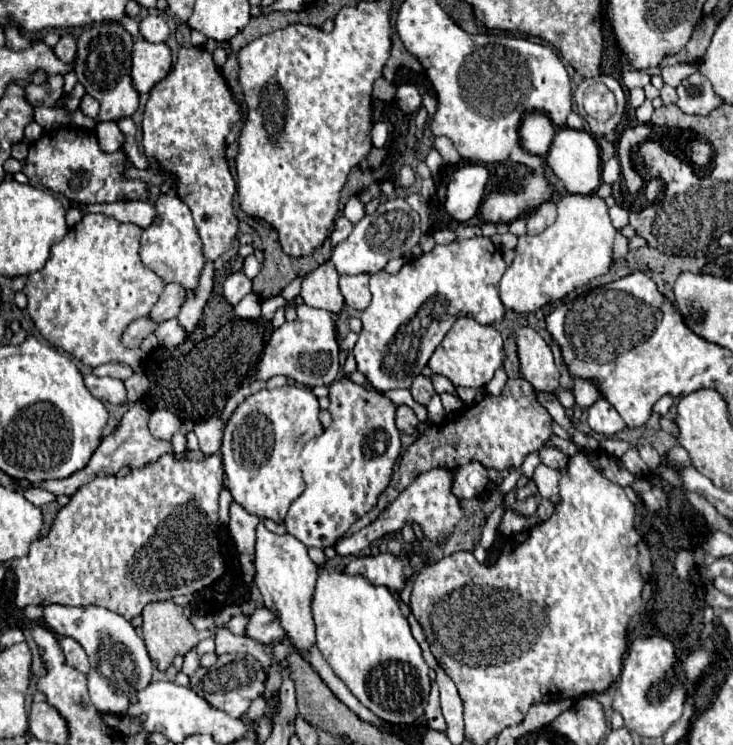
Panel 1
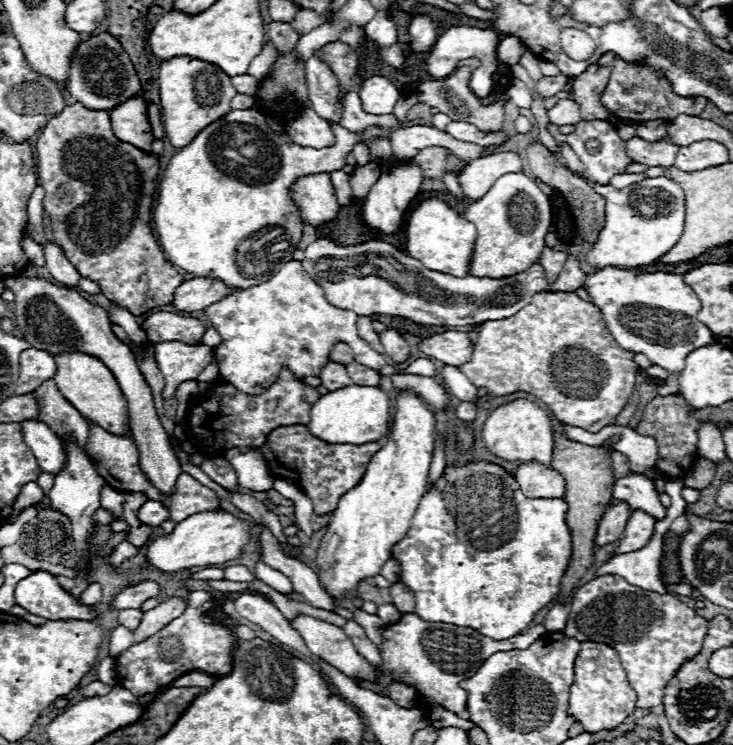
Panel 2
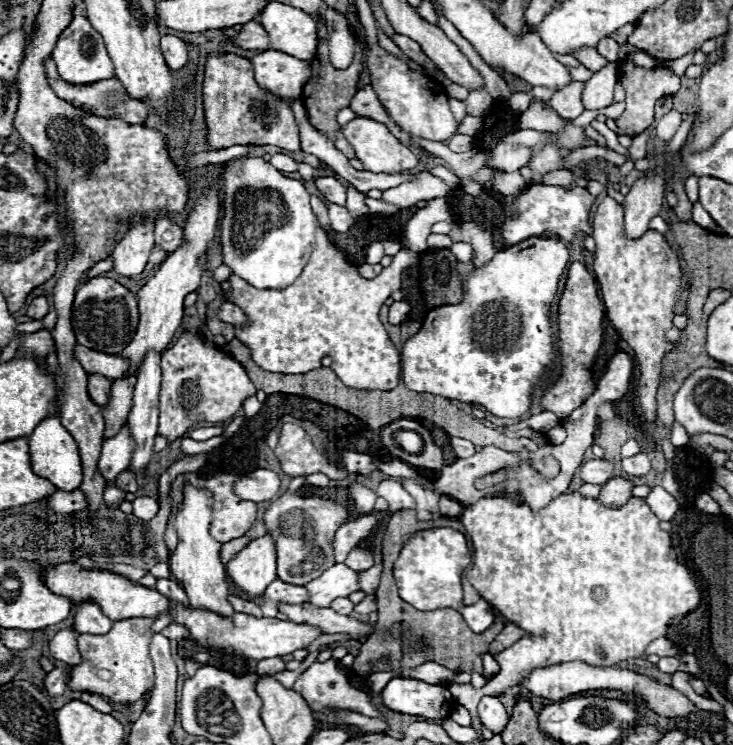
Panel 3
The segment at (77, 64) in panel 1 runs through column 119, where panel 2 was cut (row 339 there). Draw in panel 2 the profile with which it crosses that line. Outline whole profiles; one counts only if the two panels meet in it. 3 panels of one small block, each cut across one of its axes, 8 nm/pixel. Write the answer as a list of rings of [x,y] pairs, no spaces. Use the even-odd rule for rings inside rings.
[[[2,276],[2,282],[6,288],[14,292],[14,304],[16,304],[14,318],[22,332],[22,338],[32,348],[46,350],[50,354],[82,352],[82,354],[94,356],[102,360],[108,366],[108,370],[116,376],[116,382],[120,384],[126,396],[128,410],[132,416],[132,432],[140,450],[140,468],[160,494],[172,496],[176,488],[176,480],[182,474],[178,458],[172,452],[168,436],[156,416],[152,390],[144,380],[144,374],[140,372],[132,350],[112,334],[108,314],[100,306],[94,306],[88,300],[84,300],[76,290],[70,290],[64,286],[58,288],[40,276],[34,276],[34,278]]]

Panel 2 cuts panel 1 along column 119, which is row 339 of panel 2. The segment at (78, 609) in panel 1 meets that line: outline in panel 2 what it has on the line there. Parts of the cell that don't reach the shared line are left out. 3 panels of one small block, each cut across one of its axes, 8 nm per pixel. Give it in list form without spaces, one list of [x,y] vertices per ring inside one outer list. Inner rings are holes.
[[[606,266],[586,274],[582,288],[600,310],[610,336],[622,350],[644,354],[652,364],[662,366],[670,374],[678,374],[684,368],[684,358],[692,350],[716,344],[712,332],[702,322],[694,320],[700,300],[694,296],[692,288],[684,284],[680,274],[634,272]],[[666,314],[680,316],[682,320],[666,320]]]

